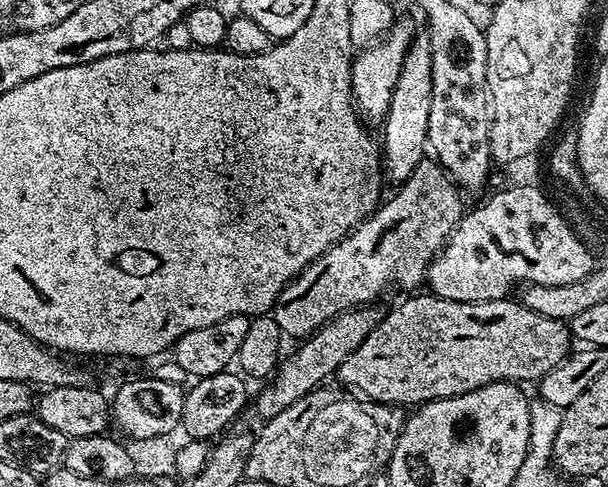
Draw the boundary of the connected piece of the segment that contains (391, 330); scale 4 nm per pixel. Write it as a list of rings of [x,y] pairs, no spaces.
[[[431,292],[423,293],[405,297],[408,299],[401,306],[392,311],[389,309],[378,328],[374,328],[374,332],[358,344],[358,349],[342,360],[338,371],[341,387],[377,404],[416,408],[439,398],[453,398],[477,390],[491,382],[535,383],[570,353],[570,334],[565,323],[530,312],[519,301],[455,302],[437,298]]]

